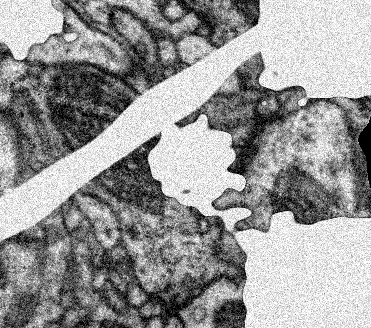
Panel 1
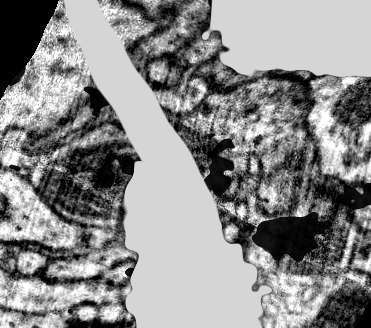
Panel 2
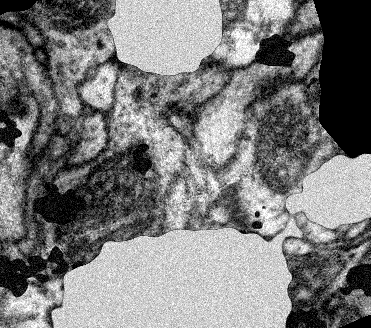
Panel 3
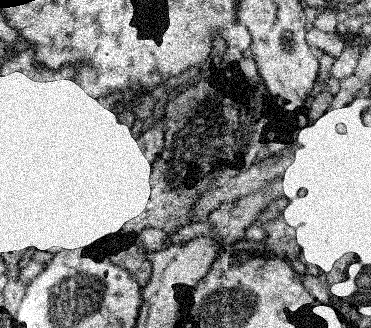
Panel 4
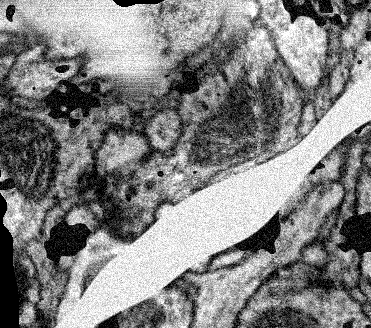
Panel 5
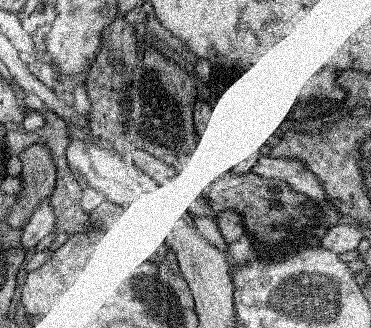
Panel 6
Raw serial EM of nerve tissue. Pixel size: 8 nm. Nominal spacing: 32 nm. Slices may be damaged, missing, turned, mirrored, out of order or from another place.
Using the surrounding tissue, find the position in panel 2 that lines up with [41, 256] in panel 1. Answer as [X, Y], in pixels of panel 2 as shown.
[163, 16]

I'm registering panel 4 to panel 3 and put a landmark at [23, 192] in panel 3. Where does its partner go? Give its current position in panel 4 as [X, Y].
[173, 71]

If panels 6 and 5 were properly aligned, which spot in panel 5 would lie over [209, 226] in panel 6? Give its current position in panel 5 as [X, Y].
[216, 261]

